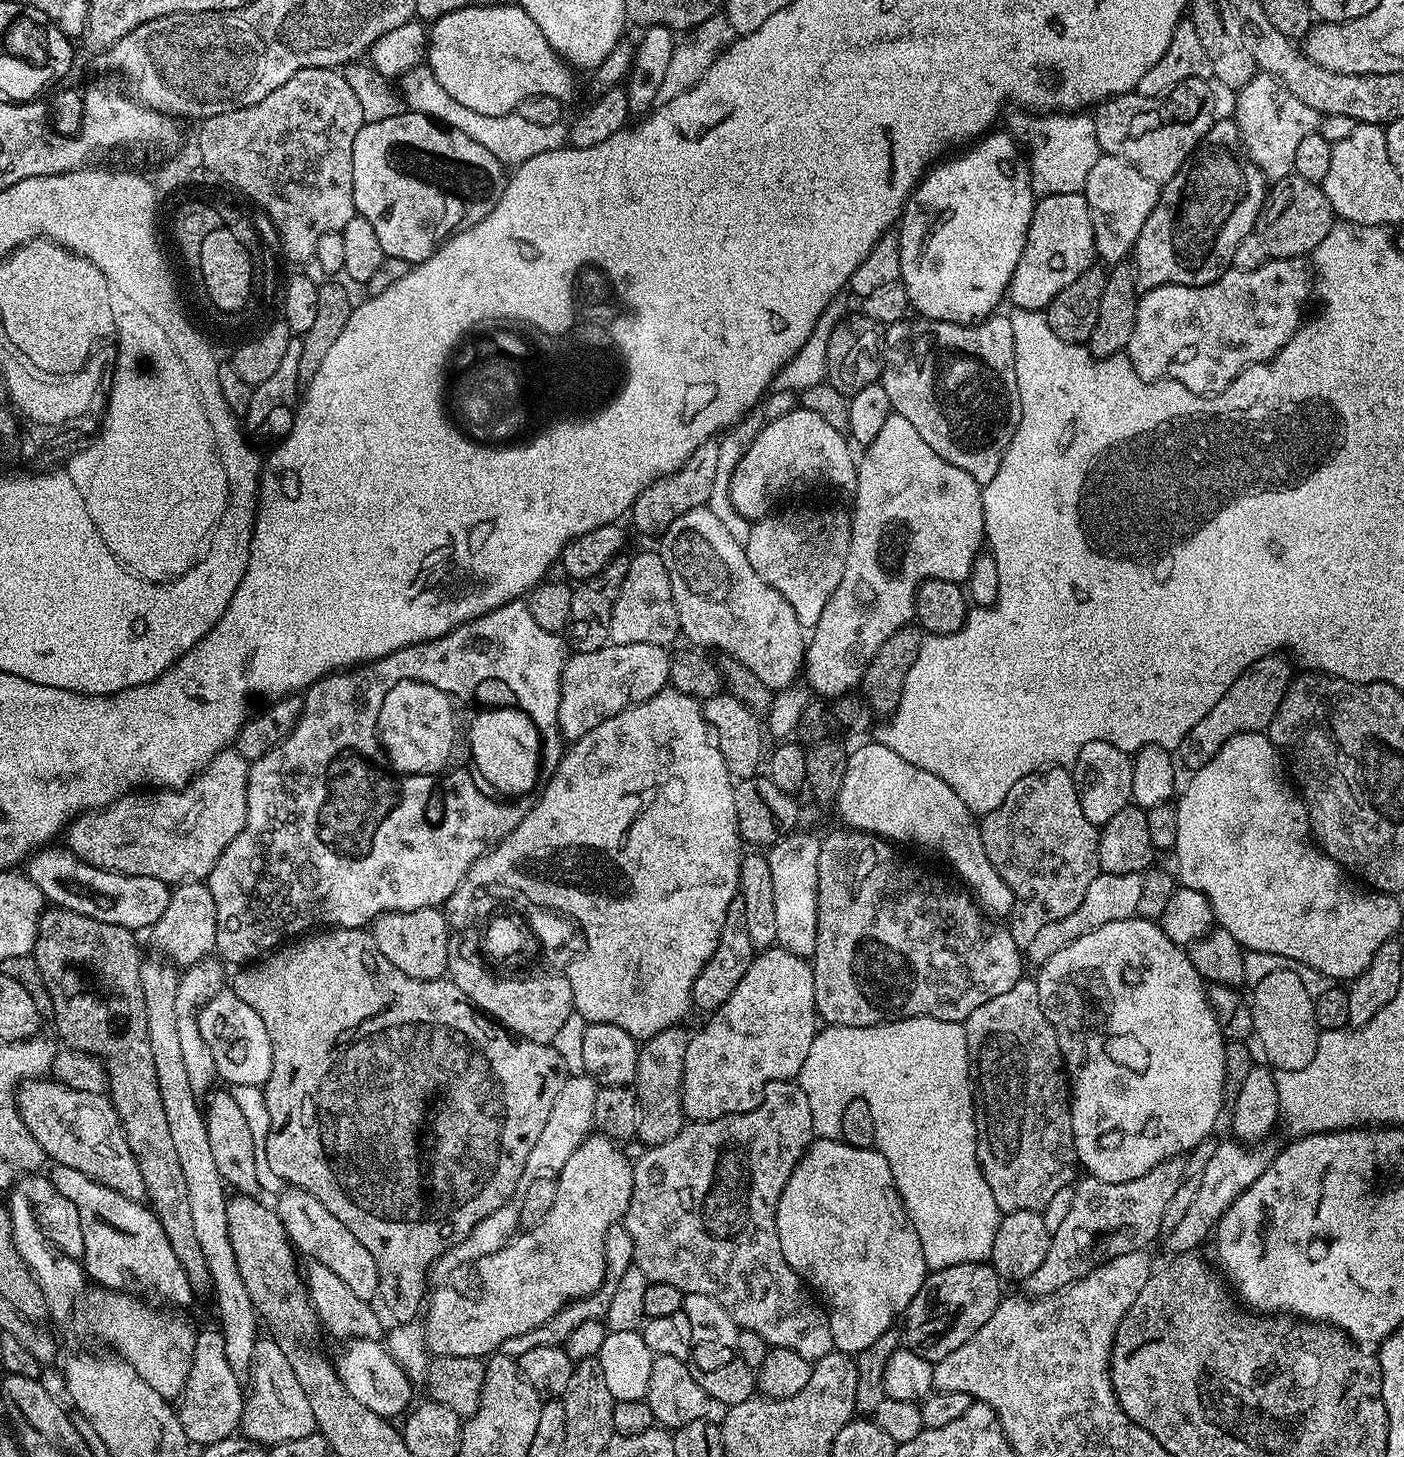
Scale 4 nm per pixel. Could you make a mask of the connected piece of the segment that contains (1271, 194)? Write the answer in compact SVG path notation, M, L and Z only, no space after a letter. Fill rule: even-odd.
M1293 174L1275 181L1267 189L1254 230L1262 242L1266 242L1271 259L1300 260L1312 253L1322 238L1326 238L1333 223L1334 213L1323 187L1315 180Z

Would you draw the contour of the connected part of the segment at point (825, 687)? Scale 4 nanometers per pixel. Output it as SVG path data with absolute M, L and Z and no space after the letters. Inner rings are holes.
M889 414L878 434L878 438L874 438L874 442L867 444L863 452L864 460L862 456L856 470L854 485L856 509L851 509L850 512L852 537L850 538L850 550L846 558L846 570L842 570L842 582L838 582L838 590L834 590L834 594L830 594L830 602L826 602L826 610L822 610L822 618L818 618L816 627L811 629L802 665L802 676L808 679L806 681L807 687L815 695L817 692L818 695L824 696L820 698L846 696L853 690L859 689L866 666L874 658L878 646L882 646L882 642L886 642L886 638L890 638L890 634L894 634L894 630L907 628L913 623L916 615L916 591L919 590L920 585L926 580L967 581L970 570L976 564L976 557L980 555L986 544L984 535L984 493L981 484L974 478L970 478L970 474L966 474L966 470L958 470L958 466L950 466L950 462L938 458L938 454L934 454L934 450L930 450L930 446L926 446L926 442L922 442L922 434L918 434L918 430L914 430L914 426L910 426L910 422L906 422L906 418Z

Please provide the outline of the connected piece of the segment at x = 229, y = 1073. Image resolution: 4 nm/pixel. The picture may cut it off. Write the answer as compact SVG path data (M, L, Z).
M221 990L209 996L201 1003L196 1021L202 1038L206 1038L206 1046L210 1046L210 1054L214 1054L216 1074L221 1081L229 1080L232 1086L263 1086L267 1082L272 1069L270 1034L266 1034L262 1018L258 1018L236 992Z

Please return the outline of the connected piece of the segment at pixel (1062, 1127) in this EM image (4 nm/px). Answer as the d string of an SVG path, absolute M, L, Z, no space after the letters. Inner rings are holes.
M1021 978L1006 994L982 1002L982 1006L962 1023L972 1077L972 1104L976 1107L976 1153L984 1180L990 1186L990 1194L994 1194L1000 1213L1018 1210L1043 1213L1050 1198L1077 1179L1078 1161L1072 1129L1070 1081L1058 1046L1056 1027L1042 1010L1035 979Z

